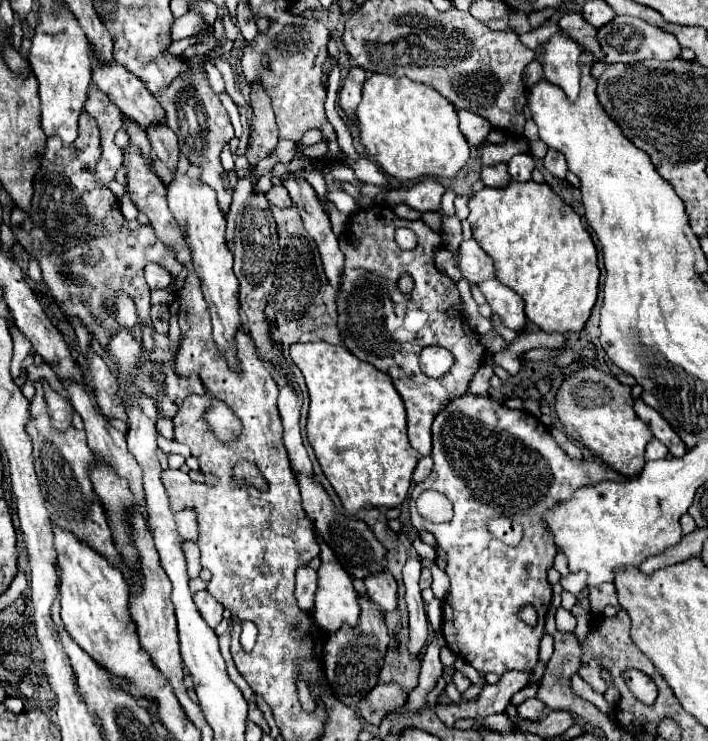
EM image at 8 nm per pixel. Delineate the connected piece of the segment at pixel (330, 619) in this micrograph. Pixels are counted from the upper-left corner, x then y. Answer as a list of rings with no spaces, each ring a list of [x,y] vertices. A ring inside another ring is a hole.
[[[317,535],[317,543],[321,547],[319,559],[321,559],[321,567],[317,571],[319,575],[319,587],[315,593],[315,611],[313,611],[313,619],[315,623],[325,631],[325,633],[335,633],[343,623],[355,625],[359,619],[359,605],[357,605],[357,591],[353,589],[351,583],[351,575],[347,575],[347,571],[339,565],[339,561],[335,559],[333,551],[327,547],[327,543]]]

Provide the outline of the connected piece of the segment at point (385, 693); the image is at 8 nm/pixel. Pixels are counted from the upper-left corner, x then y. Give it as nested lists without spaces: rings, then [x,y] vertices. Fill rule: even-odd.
[[[395,683],[377,685],[365,699],[361,699],[361,703],[357,705],[357,713],[367,723],[379,725],[381,719],[383,719],[383,715],[389,709],[403,705],[405,699],[407,699],[407,695],[403,695],[403,689],[395,687]]]

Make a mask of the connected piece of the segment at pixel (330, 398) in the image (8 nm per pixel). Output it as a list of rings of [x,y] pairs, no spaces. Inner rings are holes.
[[[293,343],[289,349],[293,363],[301,369],[309,395],[311,407],[307,417],[307,439],[315,451],[315,457],[339,495],[345,511],[357,513],[365,507],[399,507],[413,481],[413,469],[417,465],[419,453],[409,445],[405,411],[399,393],[395,391],[391,377],[377,371],[373,365],[359,361],[341,345],[329,343]]]

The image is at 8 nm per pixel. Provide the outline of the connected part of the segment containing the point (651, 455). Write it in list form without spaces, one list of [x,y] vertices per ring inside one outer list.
[[[651,439],[651,441],[649,441],[649,445],[647,445],[645,459],[647,459],[647,461],[663,459],[663,457],[667,457],[667,453],[669,453],[669,449],[667,449],[667,447],[665,447],[661,441],[657,441],[657,439]]]

